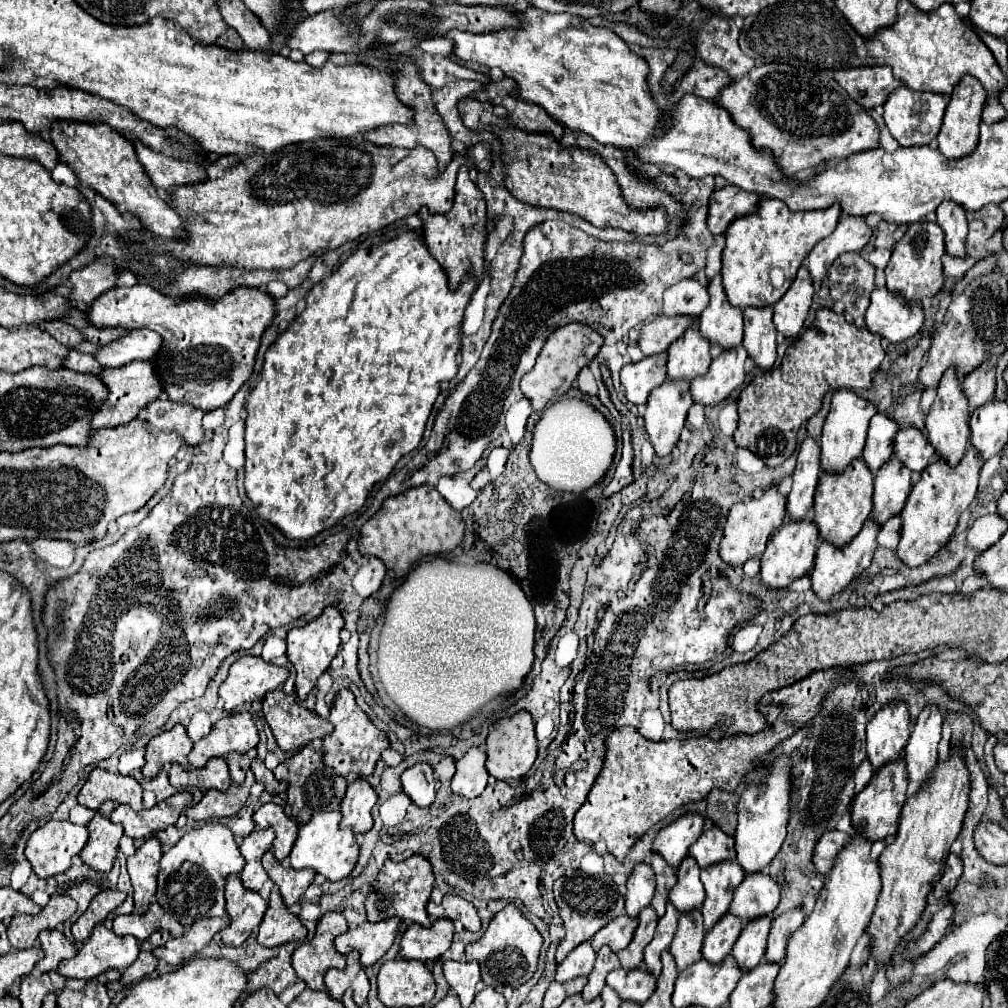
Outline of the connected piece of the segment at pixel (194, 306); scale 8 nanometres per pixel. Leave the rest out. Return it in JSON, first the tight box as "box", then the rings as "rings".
{"box":[86,283,276,411],"rings":[[[138,283],[134,287],[108,289],[86,313],[96,327],[132,329],[126,337],[104,345],[94,355],[102,367],[122,367],[132,361],[154,361],[158,357],[154,365],[168,397],[212,411],[230,403],[236,391],[248,381],[262,333],[276,317],[276,299],[256,287],[236,287],[216,301],[204,297],[180,299]]]}

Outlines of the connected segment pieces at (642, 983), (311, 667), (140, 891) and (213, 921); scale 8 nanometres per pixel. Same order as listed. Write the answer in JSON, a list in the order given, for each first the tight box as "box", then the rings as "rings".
[{"box":[606,969,656,1005],"rings":[[[616,969],[608,973],[606,983],[620,995],[620,999],[634,1001],[640,1005],[646,1003],[646,999],[650,999],[656,987],[656,979],[644,969],[634,969],[634,971]]]},{"box":[286,607,344,699],"rings":[[[324,607],[322,615],[304,627],[296,627],[288,631],[286,643],[288,643],[288,661],[296,669],[296,693],[300,699],[306,699],[308,693],[314,689],[316,679],[330,667],[330,661],[336,657],[336,651],[340,647],[340,629],[344,627],[344,619],[336,607]]]},{"box":[128,837,162,913],"rings":[[[150,837],[142,847],[128,857],[128,873],[134,887],[134,911],[144,913],[150,905],[150,899],[156,893],[156,877],[160,871],[162,843],[156,837]]]},{"box":[152,915,230,967],"rings":[[[228,915],[200,919],[198,923],[194,923],[190,927],[188,933],[184,933],[182,937],[170,937],[162,947],[154,949],[152,953],[158,959],[164,959],[172,967],[184,965],[186,961],[194,959],[196,953],[200,953],[212,941],[212,937],[218,931],[222,931],[228,925],[230,925],[230,917]]]}]

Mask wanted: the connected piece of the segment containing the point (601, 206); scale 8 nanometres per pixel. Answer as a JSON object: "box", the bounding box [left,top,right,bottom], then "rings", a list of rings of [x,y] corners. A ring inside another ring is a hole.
{"box":[458,79,670,235],"rings":[[[512,79],[490,81],[484,87],[482,95],[486,95],[492,103],[498,103],[498,105],[482,103],[478,99],[462,99],[458,103],[462,121],[466,127],[486,129],[502,139],[504,165],[506,165],[506,189],[514,197],[530,205],[552,207],[558,211],[580,215],[596,227],[618,227],[636,235],[668,233],[670,219],[664,207],[650,207],[646,211],[630,207],[610,167],[606,167],[606,163],[602,163],[602,159],[598,159],[598,155],[594,155],[592,151],[582,151],[580,147],[562,147],[556,141],[564,135],[562,123],[552,119],[542,107],[528,105],[516,95],[512,95],[514,91],[516,91],[516,85],[512,83]],[[500,105],[508,107],[512,125],[506,117],[506,109]],[[528,131],[538,131],[538,133],[528,133]]]}

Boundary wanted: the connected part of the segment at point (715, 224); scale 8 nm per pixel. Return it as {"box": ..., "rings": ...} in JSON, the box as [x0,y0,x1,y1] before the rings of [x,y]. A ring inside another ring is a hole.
{"box":[708,185,760,235],"rings":[[[726,185],[724,189],[718,189],[710,197],[710,209],[708,209],[708,227],[714,235],[722,235],[728,225],[744,215],[750,215],[758,209],[760,197],[748,191],[742,191],[740,187]]]}

